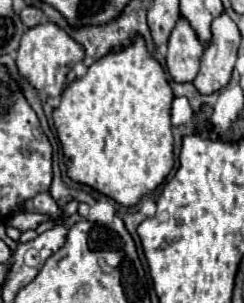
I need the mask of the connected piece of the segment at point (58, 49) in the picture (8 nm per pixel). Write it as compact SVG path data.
M40 24L24 32L20 40L20 48L16 54L18 72L28 80L28 84L44 96L60 96L66 84L66 74L74 68L76 62L82 62L84 48L76 44L66 32L56 28L54 24Z

